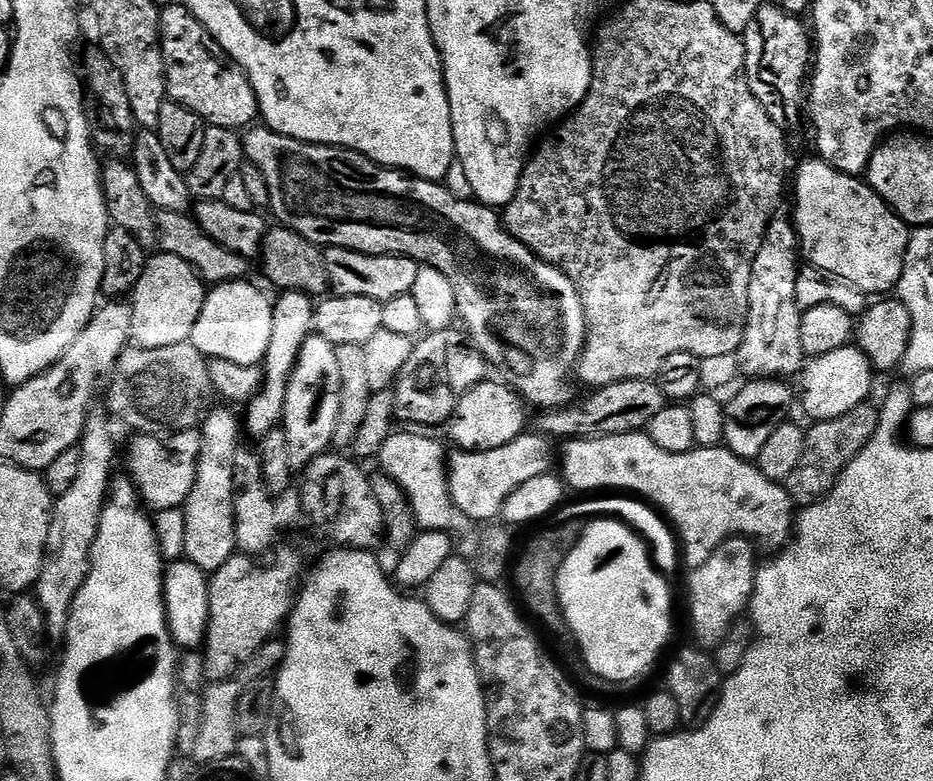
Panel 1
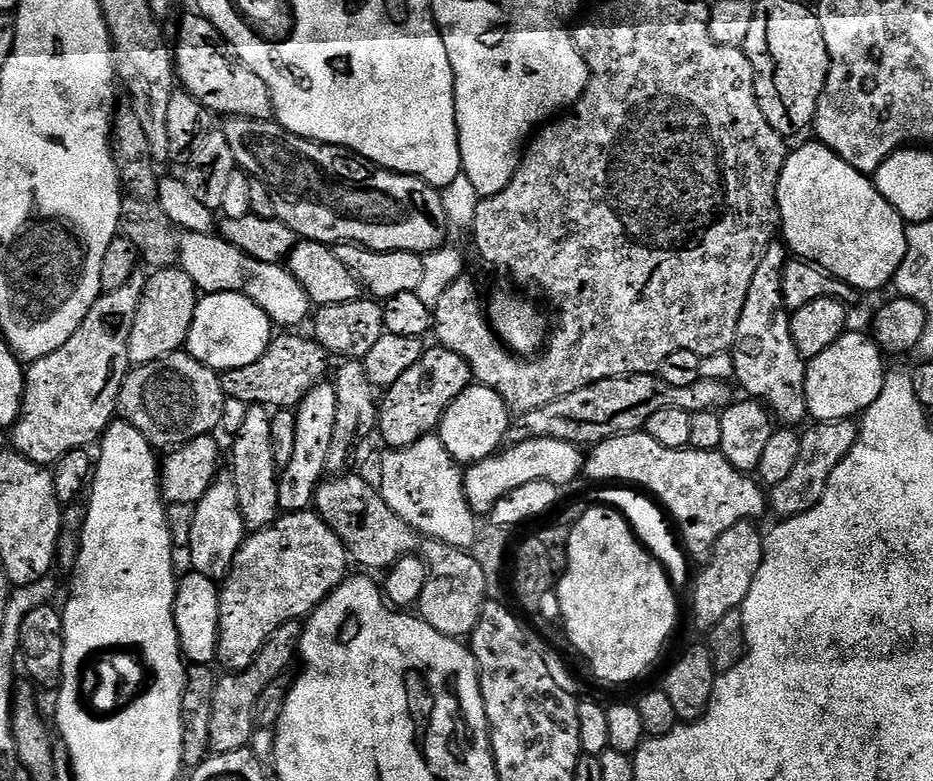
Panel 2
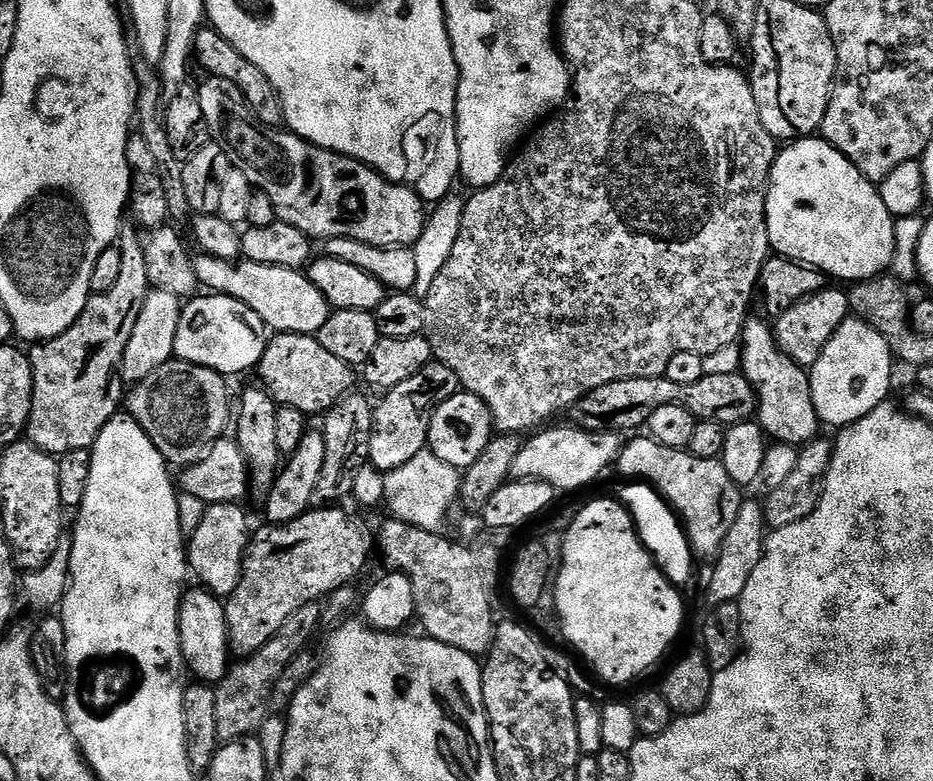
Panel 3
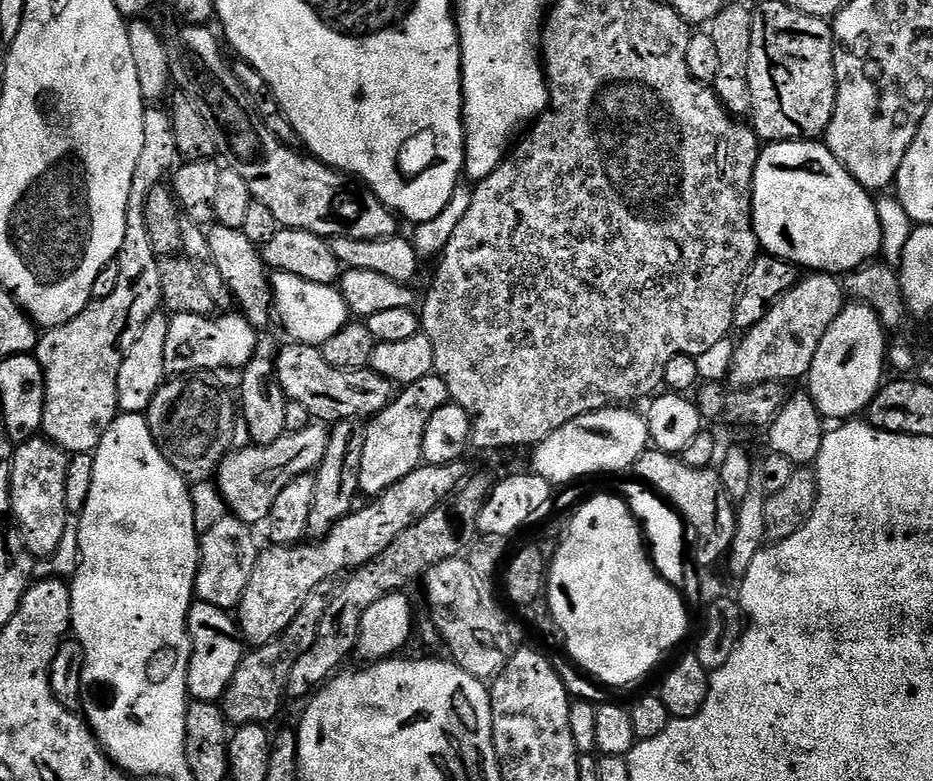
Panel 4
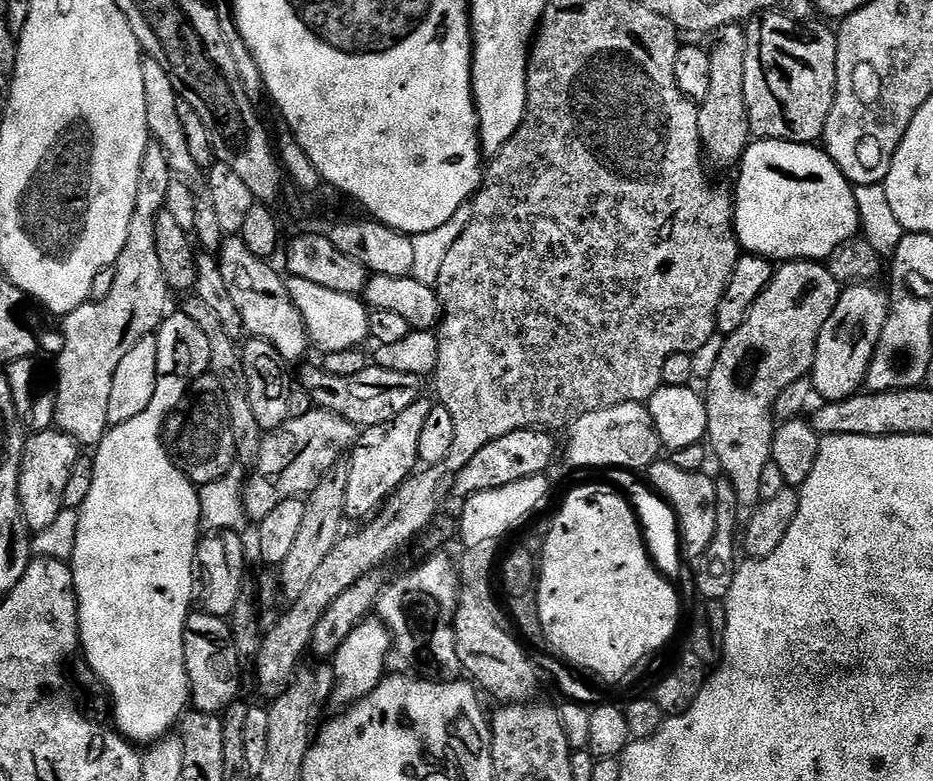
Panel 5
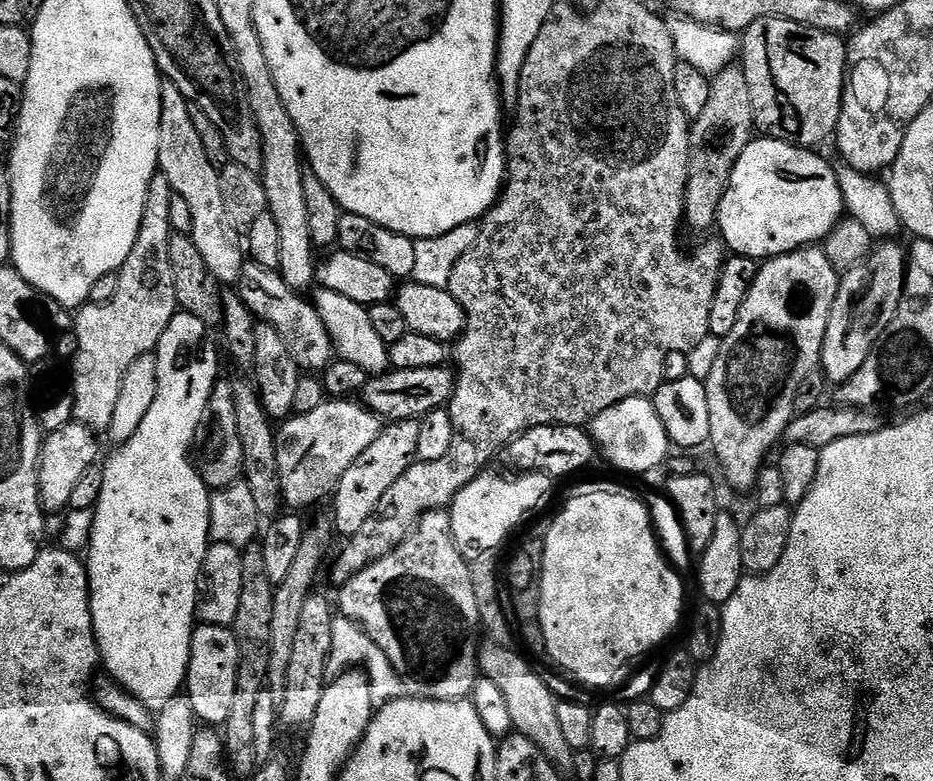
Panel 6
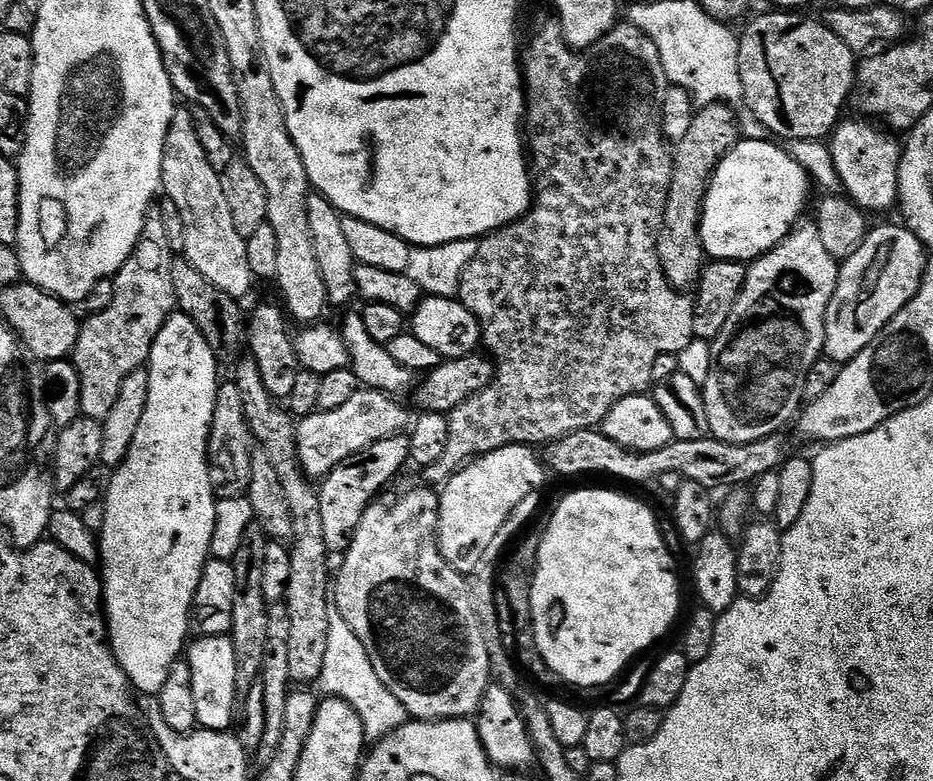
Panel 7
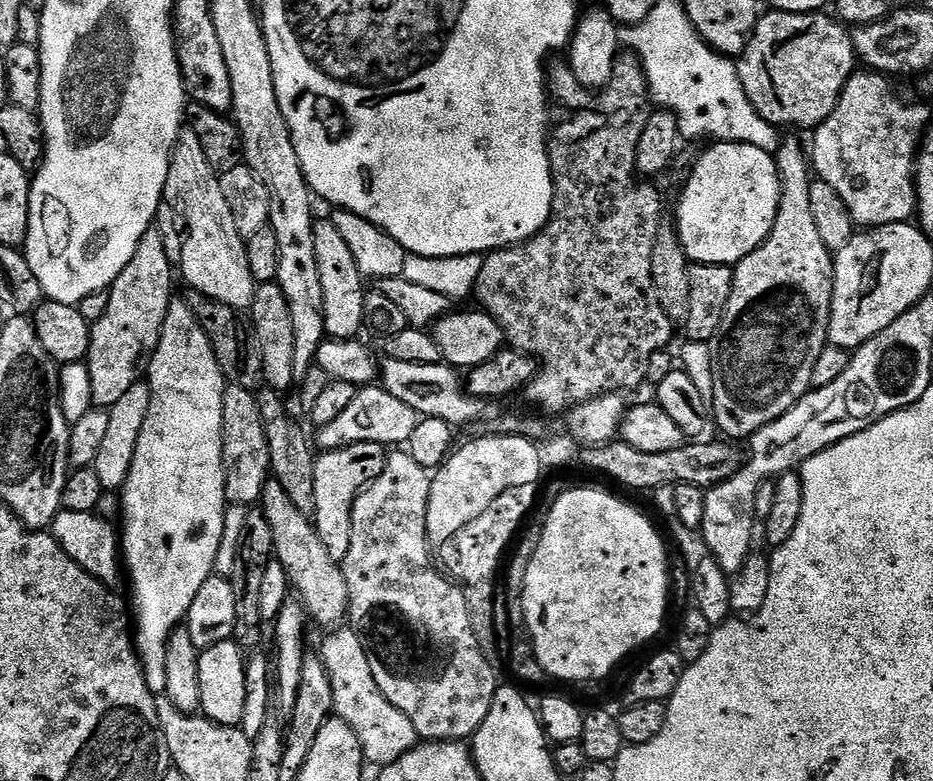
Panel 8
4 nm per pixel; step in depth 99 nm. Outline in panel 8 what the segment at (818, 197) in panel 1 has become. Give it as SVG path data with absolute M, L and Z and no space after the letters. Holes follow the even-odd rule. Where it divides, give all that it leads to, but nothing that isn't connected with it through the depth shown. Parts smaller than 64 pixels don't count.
M716 142L696 160L692 173L688 176L688 185L680 196L680 205L676 208L674 227L680 235L680 245L684 247L689 261L698 264L739 264L746 254L763 244L764 239L776 221L780 209L780 175L776 169L773 153L749 144L726 144Z

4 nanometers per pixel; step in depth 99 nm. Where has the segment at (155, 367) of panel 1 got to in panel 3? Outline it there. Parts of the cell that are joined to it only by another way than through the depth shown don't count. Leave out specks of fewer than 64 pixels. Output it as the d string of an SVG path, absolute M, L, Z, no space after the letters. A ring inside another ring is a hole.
M173 358L127 389L126 412L146 430L146 438L154 442L162 458L183 470L204 459L208 449L227 433L224 431L229 431L234 408L228 405L227 383L215 368Z

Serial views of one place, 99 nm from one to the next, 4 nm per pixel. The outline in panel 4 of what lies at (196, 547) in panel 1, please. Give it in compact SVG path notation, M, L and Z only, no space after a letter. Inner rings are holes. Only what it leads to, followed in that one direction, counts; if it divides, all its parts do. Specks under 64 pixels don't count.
M225 514L222 522L210 526L199 537L200 568L196 572L195 599L201 604L218 606L225 610L239 609L240 599L250 582L250 574L256 565L258 547L251 536L249 525L243 524L231 514Z

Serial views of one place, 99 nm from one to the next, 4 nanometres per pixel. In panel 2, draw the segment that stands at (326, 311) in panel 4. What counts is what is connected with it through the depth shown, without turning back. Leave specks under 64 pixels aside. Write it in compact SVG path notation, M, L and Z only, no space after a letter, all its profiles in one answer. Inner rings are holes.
M180 232L178 236L178 267L194 282L194 286L204 294L233 292L250 298L272 319L273 325L284 330L292 330L295 324L309 319L314 305L309 300L306 290L298 286L298 282L288 272L287 267L270 262L258 262L258 258L250 258L238 246L230 246L224 237L207 232Z

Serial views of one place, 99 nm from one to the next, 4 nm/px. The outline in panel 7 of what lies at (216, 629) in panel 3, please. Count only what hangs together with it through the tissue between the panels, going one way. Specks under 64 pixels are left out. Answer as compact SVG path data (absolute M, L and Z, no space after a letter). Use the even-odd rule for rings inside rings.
M227 635L197 636L187 645L186 659L190 666L190 682L194 682L194 707L198 710L197 725L212 732L224 732L238 716L235 694L237 663L234 660L234 642Z

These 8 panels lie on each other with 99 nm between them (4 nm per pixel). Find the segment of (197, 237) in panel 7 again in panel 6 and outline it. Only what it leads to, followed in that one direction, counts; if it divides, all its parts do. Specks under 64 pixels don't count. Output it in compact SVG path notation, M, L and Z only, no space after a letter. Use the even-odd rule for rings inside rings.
M161 83L161 104L162 122L158 126L158 172L165 176L170 182L173 193L186 202L190 208L190 218L192 219L192 230L190 238L194 246L198 246L198 254L202 254L202 262L210 270L213 280L224 286L232 286L240 279L240 272L246 263L246 252L243 247L236 245L237 233L234 231L232 223L228 221L226 206L222 203L222 186L220 185L220 173L217 165L212 165L212 160L208 157L208 148L204 145L201 129L196 128L194 119L188 113L188 99L181 94L173 84Z

